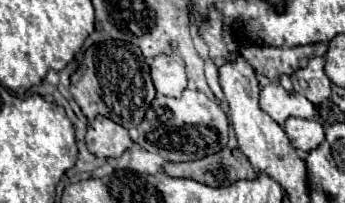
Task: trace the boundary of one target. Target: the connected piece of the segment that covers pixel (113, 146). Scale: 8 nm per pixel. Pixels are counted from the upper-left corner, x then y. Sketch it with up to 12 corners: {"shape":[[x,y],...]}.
{"shape":[[101,115],[85,142],[96,157],[120,157],[132,147],[128,129]]}

